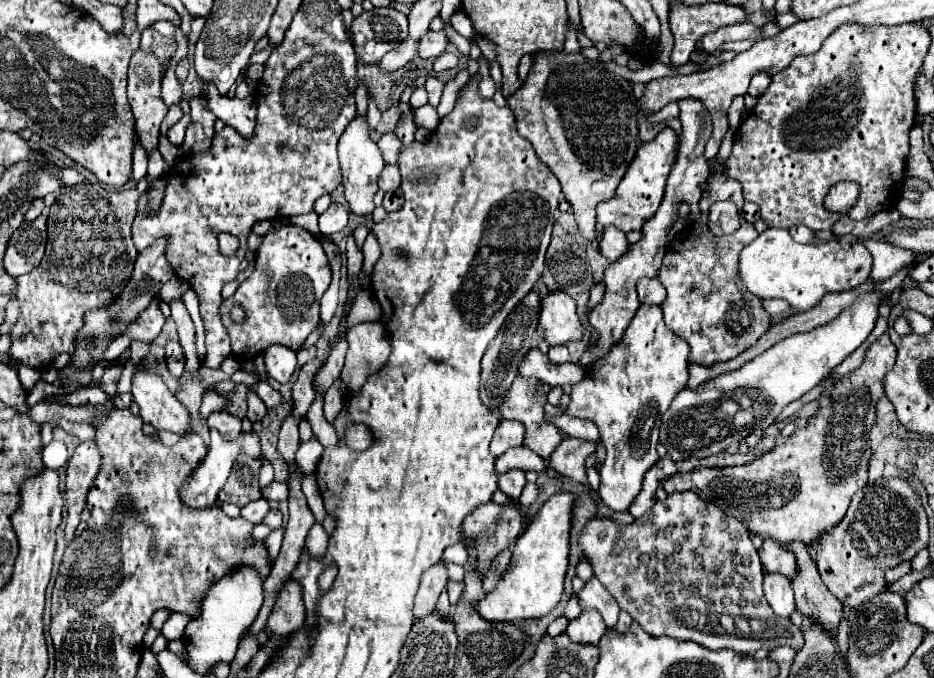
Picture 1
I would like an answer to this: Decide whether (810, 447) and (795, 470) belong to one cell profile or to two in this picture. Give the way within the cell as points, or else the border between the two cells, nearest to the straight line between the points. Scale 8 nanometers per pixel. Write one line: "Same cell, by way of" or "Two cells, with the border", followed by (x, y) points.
Same cell, by way of (800, 460)

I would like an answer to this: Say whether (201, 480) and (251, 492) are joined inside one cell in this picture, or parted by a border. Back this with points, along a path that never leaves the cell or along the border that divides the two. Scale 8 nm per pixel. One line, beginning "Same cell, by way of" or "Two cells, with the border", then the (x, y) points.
Two cells, with the border (217, 499), (220, 489), (222, 489), (222, 487), (226, 484), (226, 481), (228, 480), (228, 477), (231, 473)

